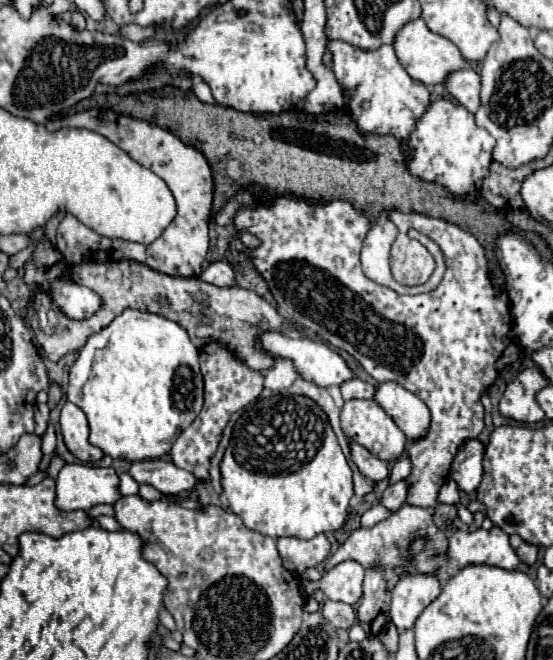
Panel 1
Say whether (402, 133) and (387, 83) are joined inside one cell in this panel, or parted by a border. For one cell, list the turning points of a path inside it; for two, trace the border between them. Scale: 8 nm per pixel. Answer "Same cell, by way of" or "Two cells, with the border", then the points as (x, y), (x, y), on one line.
Same cell, by way of (403, 128), (398, 118)

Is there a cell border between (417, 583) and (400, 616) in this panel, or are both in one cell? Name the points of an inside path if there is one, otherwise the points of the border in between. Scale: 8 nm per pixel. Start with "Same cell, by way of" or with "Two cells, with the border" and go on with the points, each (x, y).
Same cell, by way of (403, 621)

